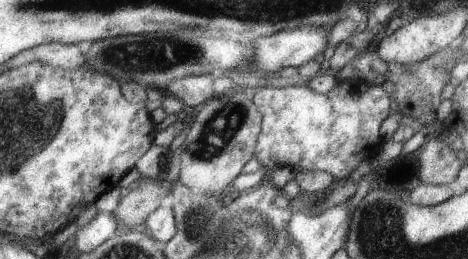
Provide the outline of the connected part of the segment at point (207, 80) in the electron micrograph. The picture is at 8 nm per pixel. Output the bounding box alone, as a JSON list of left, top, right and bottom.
[165,75,217,106]

